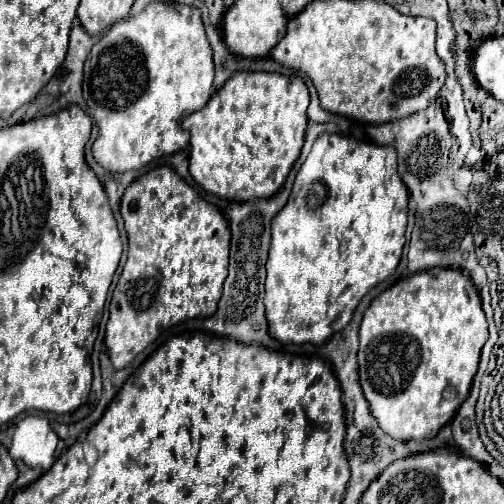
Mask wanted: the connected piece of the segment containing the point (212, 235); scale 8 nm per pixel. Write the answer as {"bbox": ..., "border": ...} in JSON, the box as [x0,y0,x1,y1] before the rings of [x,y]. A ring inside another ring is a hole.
{"bbox":[104,167,230,369],"border":[[[156,167],[136,179],[122,197],[128,259],[110,301],[104,343],[114,369],[134,361],[164,329],[194,317],[210,317],[228,275],[230,231],[218,207],[204,201],[174,169]]]}

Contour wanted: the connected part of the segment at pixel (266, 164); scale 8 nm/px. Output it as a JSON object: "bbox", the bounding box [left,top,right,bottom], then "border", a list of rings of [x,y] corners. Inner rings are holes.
{"bbox":[182,71,308,201],"border":[[[256,71],[234,75],[204,109],[182,123],[190,133],[190,175],[206,191],[230,201],[272,197],[284,185],[304,145],[308,103],[308,87],[300,77]]]}

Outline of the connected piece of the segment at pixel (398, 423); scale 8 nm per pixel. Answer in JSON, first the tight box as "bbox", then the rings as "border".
{"bbox":[358,267,488,441],"border":[[[434,267],[402,279],[378,295],[366,309],[360,325],[358,373],[364,397],[382,431],[398,441],[424,441],[436,437],[468,397],[486,339],[488,323],[482,311],[480,293],[460,269]]]}

